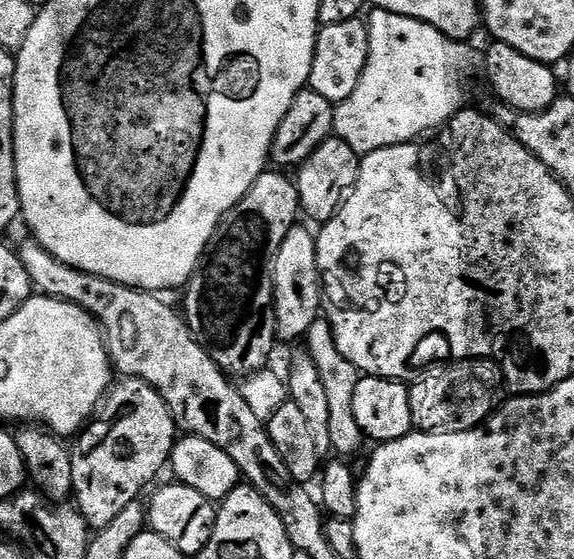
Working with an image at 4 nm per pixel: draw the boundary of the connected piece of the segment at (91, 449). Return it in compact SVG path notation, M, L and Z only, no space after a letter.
M121 379L113 383L104 393L103 400L96 406L87 424L75 437L72 449L72 465L74 466L74 486L72 496L75 507L79 508L82 518L86 518L89 529L99 530L110 526L117 514L122 514L130 502L140 500L140 491L159 474L165 471L172 459L172 447L178 439L178 429L166 402L162 402L162 394L141 380Z

